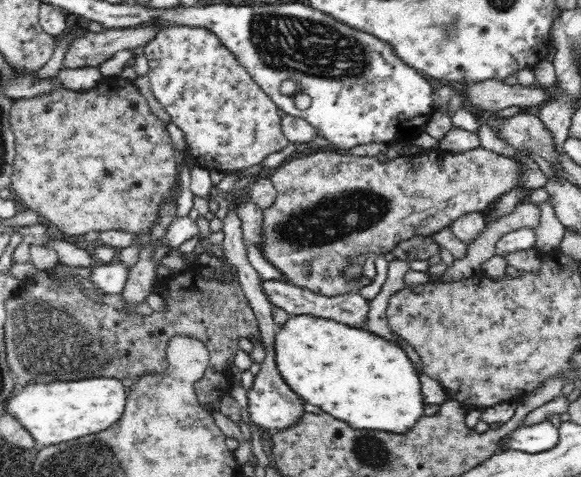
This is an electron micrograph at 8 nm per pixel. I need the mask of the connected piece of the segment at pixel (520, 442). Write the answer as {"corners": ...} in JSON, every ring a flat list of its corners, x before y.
{"corners":[[547,419,512,431,504,439,504,449,539,453,555,447,558,441,559,430]]}

